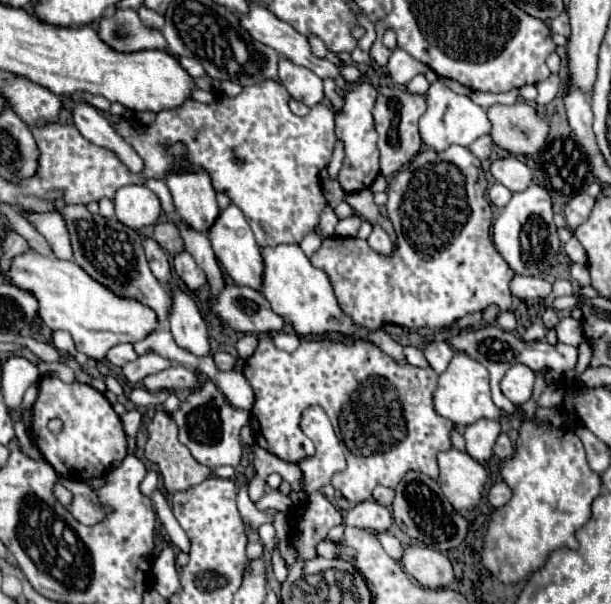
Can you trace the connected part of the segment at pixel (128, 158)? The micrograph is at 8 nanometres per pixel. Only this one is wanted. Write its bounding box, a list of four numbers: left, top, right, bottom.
[63,96,143,172]

